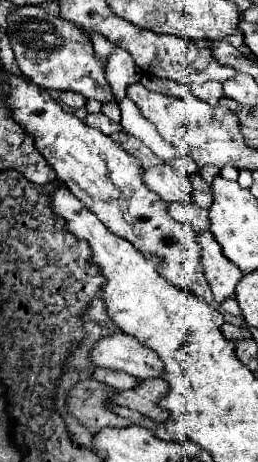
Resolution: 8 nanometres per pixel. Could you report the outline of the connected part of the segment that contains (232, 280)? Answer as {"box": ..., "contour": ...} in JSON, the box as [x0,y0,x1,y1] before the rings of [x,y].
{"box":[197,231,241,303],"contour":[[[199,231],[197,243],[201,247],[201,265],[207,283],[211,285],[213,299],[217,303],[225,301],[227,297],[233,297],[235,285],[241,279],[241,271],[233,267],[233,263],[227,263],[225,255],[221,255],[221,247],[217,247],[217,241],[213,239],[211,231]]]}

